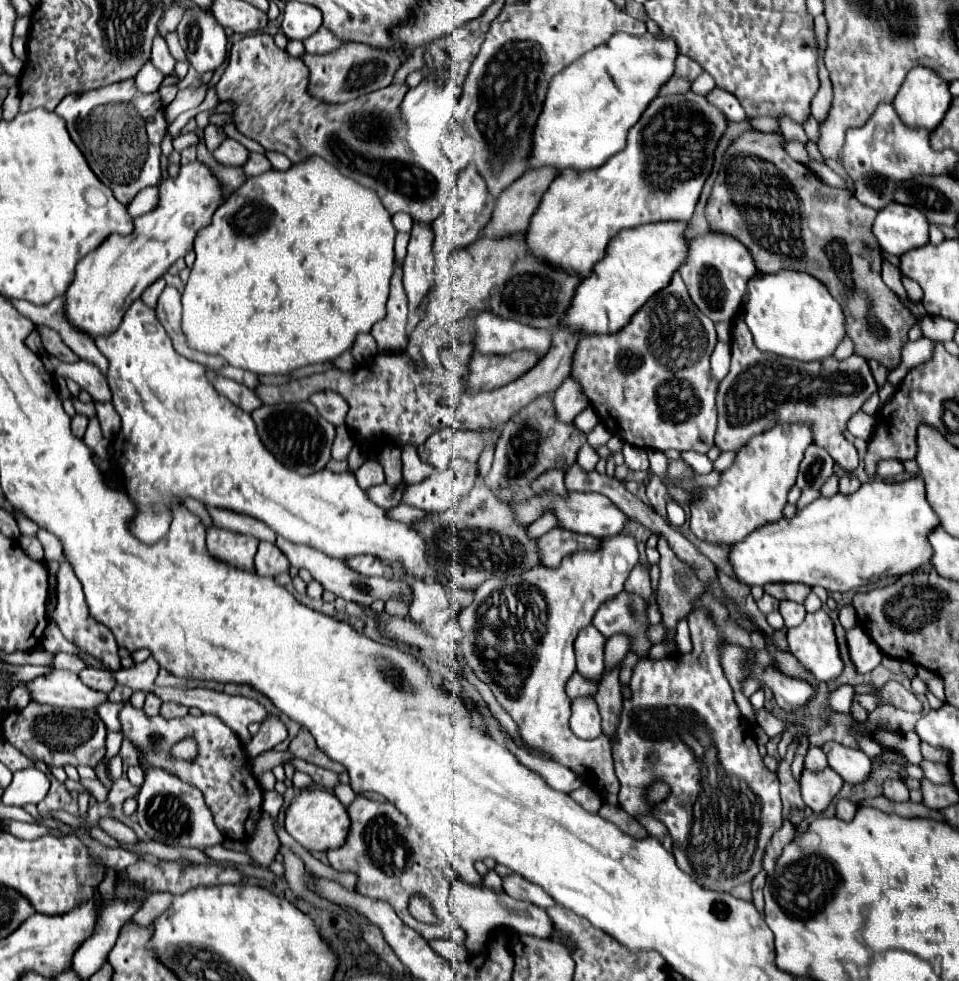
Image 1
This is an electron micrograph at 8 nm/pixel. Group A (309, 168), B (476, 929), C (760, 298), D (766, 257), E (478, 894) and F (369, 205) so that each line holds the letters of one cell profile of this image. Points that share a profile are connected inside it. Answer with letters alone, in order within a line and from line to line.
A F
B E
C
D

